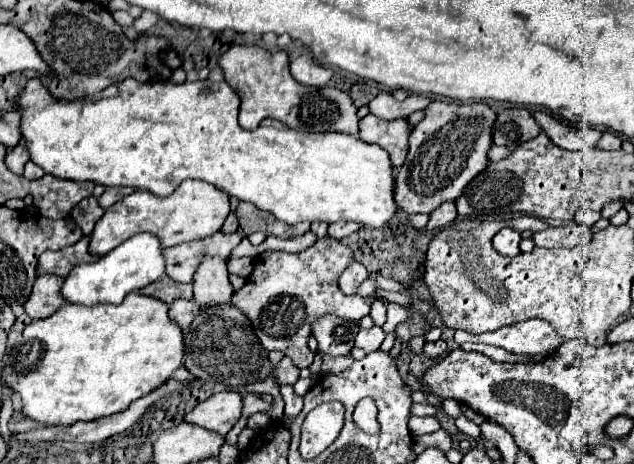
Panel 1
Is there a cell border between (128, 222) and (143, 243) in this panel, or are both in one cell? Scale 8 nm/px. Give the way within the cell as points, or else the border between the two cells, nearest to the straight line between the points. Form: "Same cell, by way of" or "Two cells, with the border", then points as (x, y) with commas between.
Two cells, with the border (96, 258), (105, 256), (114, 248), (120, 246), (120, 244), (123, 244), (128, 238), (132, 238), (132, 236), (142, 232), (158, 235), (163, 249)

